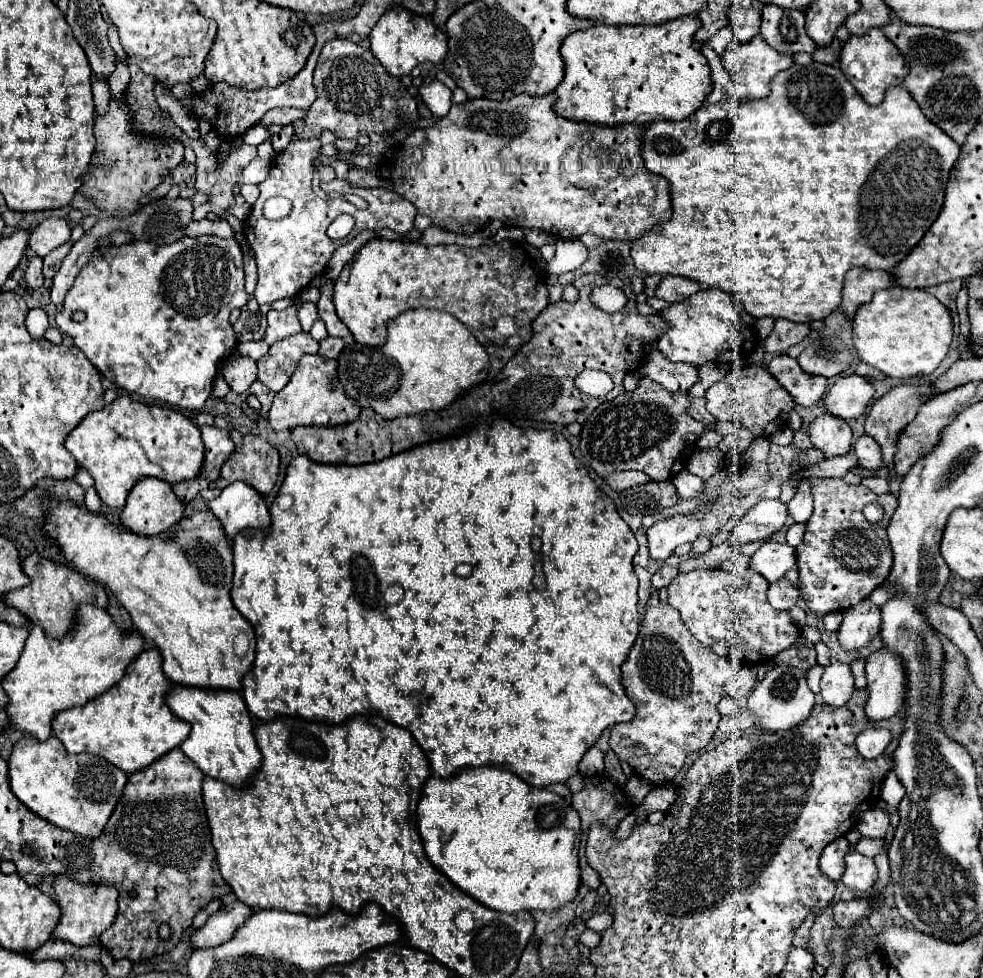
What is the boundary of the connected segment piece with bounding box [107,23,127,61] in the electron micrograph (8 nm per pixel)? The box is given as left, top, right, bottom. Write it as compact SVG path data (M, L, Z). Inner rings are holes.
M111 23L107 24L108 24L108 37L110 44L113 50L115 51L116 55L119 57L119 59L121 59L121 61L125 61L127 59L127 55L123 53L123 48L119 41L117 28Z

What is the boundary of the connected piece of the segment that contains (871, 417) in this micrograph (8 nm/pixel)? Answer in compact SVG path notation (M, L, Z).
M921 383L921 385L897 385L893 387L889 393L885 393L881 399L877 399L865 419L865 433L871 435L879 445L881 445L881 451L883 451L883 461L887 461L885 465L889 467L891 471L891 479L889 479L889 485L891 485L891 493L897 495L899 493L899 479L895 477L895 471L893 471L893 455L895 455L895 437L901 433L901 429L911 423L919 411L919 407L923 405L923 401L929 401L931 397L935 395L935 387L931 383Z

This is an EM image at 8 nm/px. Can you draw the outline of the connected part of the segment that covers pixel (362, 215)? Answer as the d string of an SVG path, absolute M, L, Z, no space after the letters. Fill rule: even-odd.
M293 139L287 149L273 159L269 177L259 183L261 195L245 221L245 237L257 261L257 287L253 293L257 303L271 305L279 299L295 297L299 291L311 285L317 273L325 271L327 261L337 247L349 243L365 229L373 231L389 227L395 233L407 233L413 229L413 219L417 215L415 207L387 189L355 189L345 179L333 179L331 183L315 185L313 173L317 171L317 167L311 163L313 159L317 159L319 149L319 139ZM275 195L281 195L293 203L291 213L277 221L263 215L263 203ZM341 213L351 215L355 219L355 227L345 239L333 241L325 231Z

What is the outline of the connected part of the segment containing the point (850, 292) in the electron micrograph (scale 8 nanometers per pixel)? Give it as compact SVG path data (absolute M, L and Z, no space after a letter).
M863 267L849 269L843 285L843 301L841 301L843 313L851 319L857 307L871 301L871 295L877 289L887 289L891 285L897 285L897 281L895 281L895 275L889 271L863 269Z

